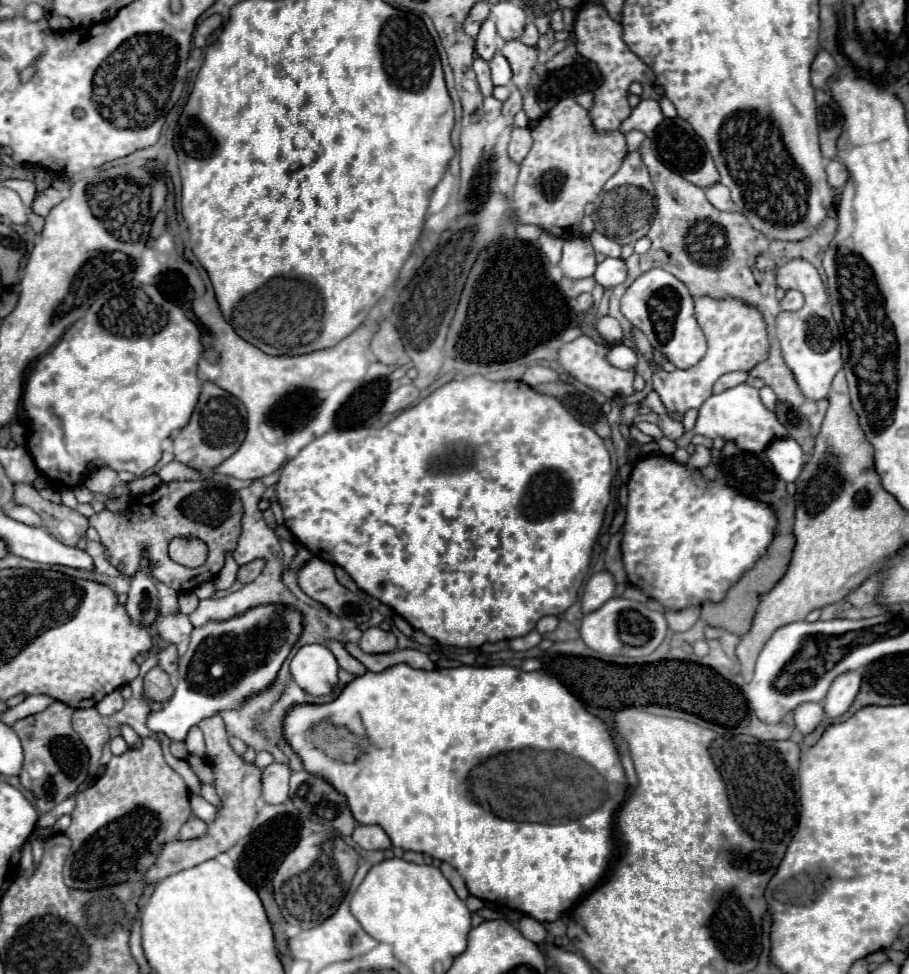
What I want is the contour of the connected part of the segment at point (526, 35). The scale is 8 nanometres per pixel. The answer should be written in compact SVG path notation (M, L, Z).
M527 23L523 35L521 35L521 43L529 45L529 47L535 47L537 45L537 39L539 39L539 33L537 33L537 27L533 23Z

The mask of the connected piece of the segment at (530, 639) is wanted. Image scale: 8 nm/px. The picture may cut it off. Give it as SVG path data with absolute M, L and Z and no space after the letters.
M531 631L531 633L523 635L523 637L509 639L509 647L511 647L513 651L527 651L527 649L535 647L539 641L541 641L541 635L539 635L537 631Z

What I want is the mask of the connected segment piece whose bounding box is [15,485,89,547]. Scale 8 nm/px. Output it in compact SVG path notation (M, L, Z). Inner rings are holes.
M17 485L15 487L15 503L17 505L27 505L33 511L37 511L43 519L45 531L53 535L57 541L75 547L77 541L87 533L89 519L75 509L69 509L65 505L51 503L39 495L37 489L31 485Z

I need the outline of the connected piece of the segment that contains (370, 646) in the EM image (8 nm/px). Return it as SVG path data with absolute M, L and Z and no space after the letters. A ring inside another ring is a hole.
M371 627L363 633L359 647L365 653L389 653L389 651L397 649L397 637L391 631Z

